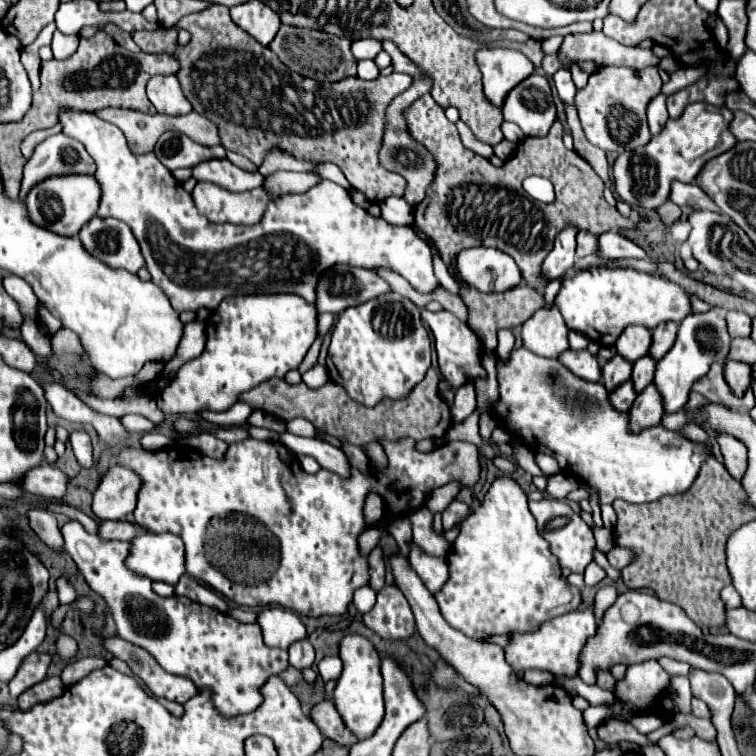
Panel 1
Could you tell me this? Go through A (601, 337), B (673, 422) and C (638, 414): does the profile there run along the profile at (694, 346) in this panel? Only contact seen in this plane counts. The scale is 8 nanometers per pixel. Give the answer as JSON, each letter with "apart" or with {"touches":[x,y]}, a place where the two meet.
{"A":{"touches":[684,318]},"B":{"touches":[672,413]},"C":{"touches":[660,397]}}

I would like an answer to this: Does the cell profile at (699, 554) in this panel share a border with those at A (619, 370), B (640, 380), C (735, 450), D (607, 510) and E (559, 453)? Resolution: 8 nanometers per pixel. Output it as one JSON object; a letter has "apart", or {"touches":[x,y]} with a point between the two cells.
{"A":"apart","B":"apart","C":{"touches":[730,474]},"D":{"touches":[616,516]},"E":{"touches":[663,495]}}

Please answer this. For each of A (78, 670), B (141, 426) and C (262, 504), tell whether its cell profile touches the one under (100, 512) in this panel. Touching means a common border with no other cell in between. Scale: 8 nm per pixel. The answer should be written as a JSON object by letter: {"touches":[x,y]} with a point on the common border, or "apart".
{"A":"apart","B":"apart","C":{"touches":[137,476]}}

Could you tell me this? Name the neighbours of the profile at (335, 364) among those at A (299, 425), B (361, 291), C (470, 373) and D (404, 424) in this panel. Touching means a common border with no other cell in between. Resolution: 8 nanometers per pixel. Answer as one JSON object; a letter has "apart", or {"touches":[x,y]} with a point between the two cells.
{"A":"apart","B":{"touches":[363,303]},"C":{"touches":[424,322]},"D":{"touches":[382,400]}}

